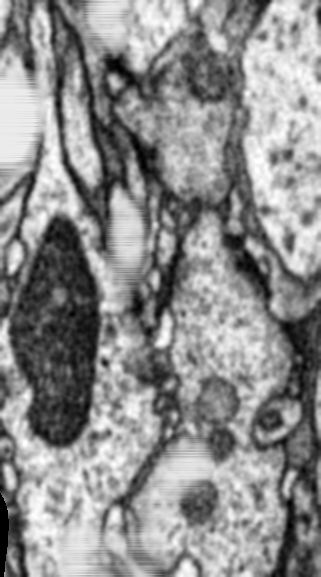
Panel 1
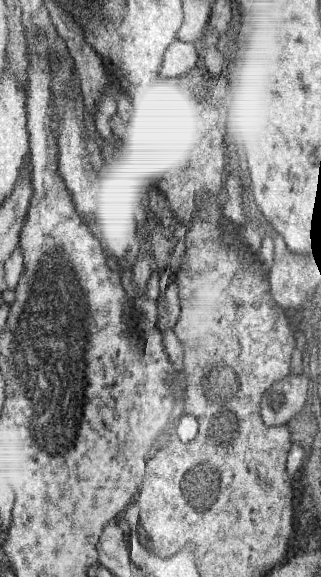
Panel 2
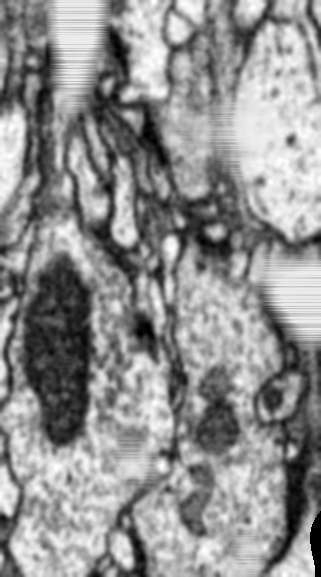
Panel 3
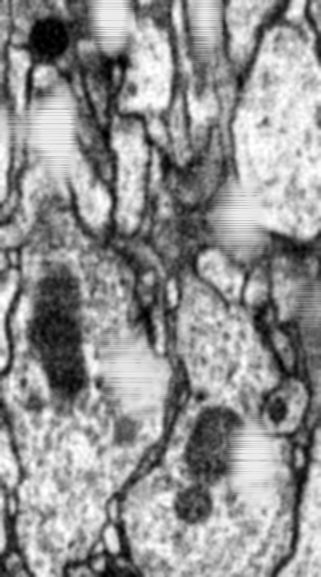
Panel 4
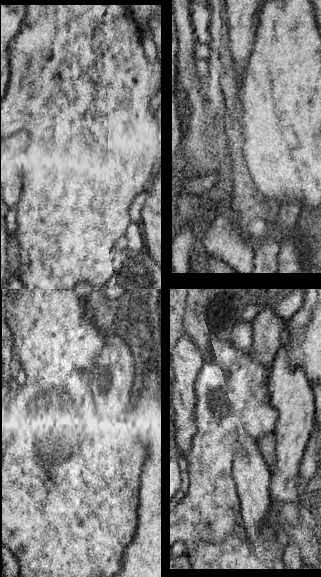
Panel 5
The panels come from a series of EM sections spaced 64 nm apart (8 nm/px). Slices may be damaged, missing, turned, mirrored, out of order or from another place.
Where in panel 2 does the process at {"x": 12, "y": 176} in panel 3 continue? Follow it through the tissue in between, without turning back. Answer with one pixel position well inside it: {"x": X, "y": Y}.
{"x": 8, "y": 142}

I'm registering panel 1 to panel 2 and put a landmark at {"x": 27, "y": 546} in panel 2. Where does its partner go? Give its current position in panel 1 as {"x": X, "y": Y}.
{"x": 30, "y": 531}

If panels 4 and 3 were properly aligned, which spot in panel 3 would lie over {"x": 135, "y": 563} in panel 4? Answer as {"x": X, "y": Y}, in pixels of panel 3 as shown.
{"x": 148, "y": 572}

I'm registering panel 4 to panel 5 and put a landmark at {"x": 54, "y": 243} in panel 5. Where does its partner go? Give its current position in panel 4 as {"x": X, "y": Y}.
{"x": 49, "y": 515}

